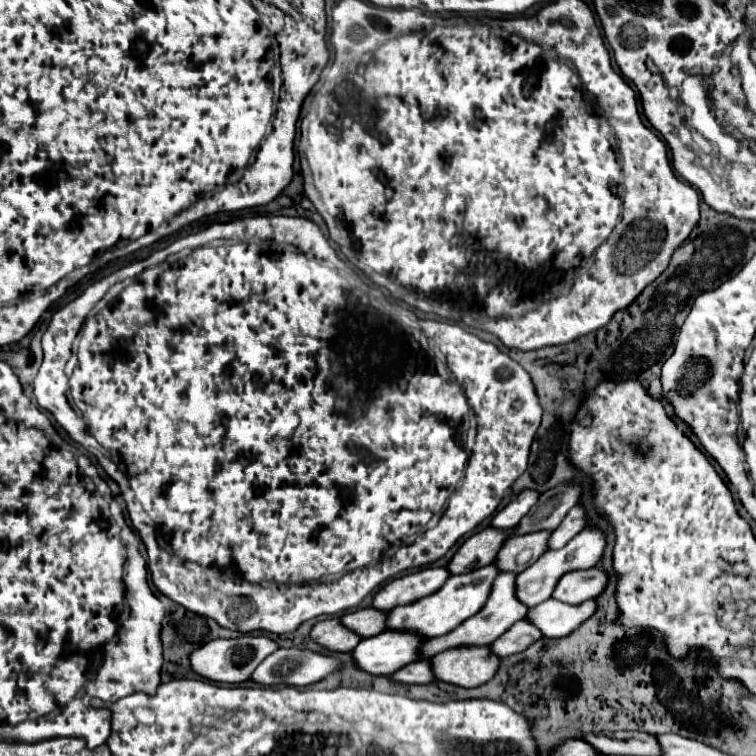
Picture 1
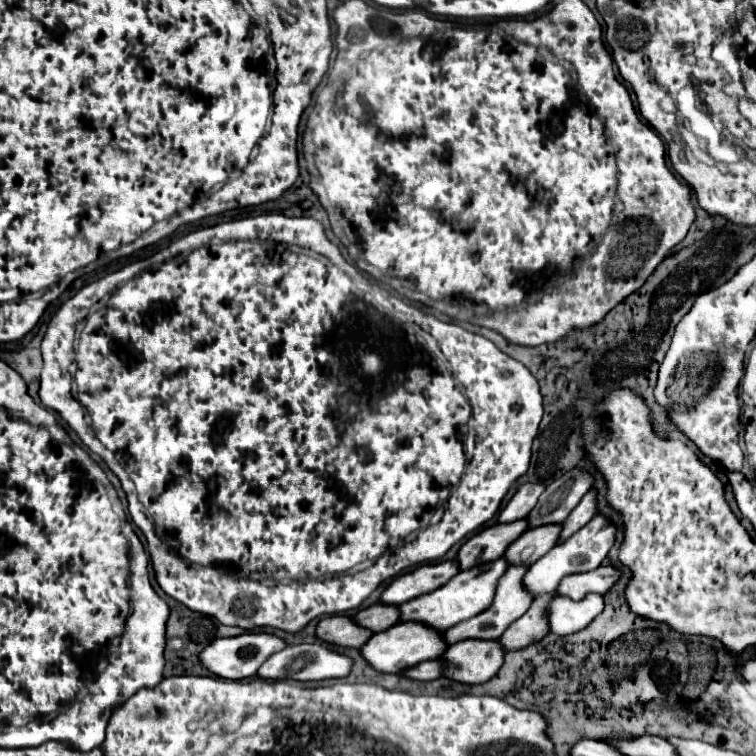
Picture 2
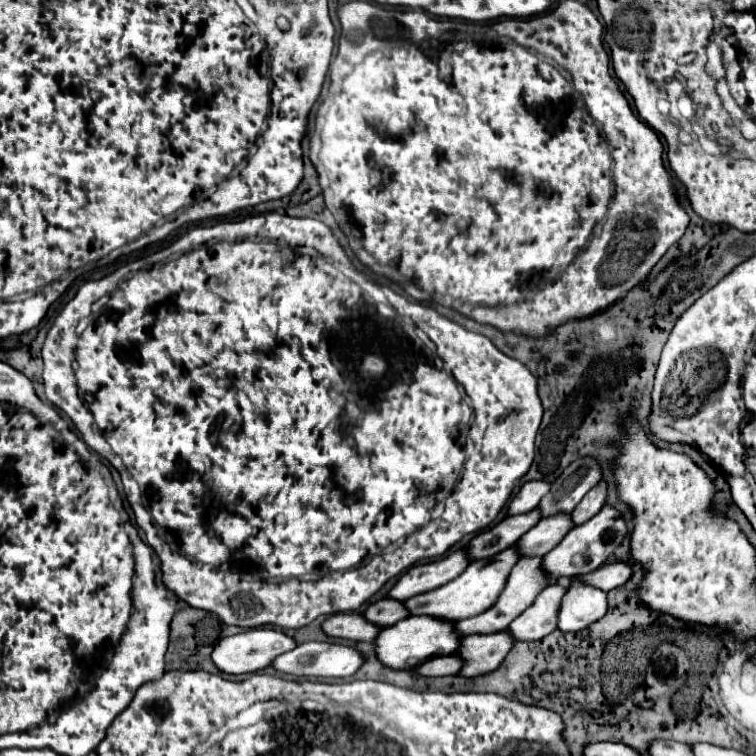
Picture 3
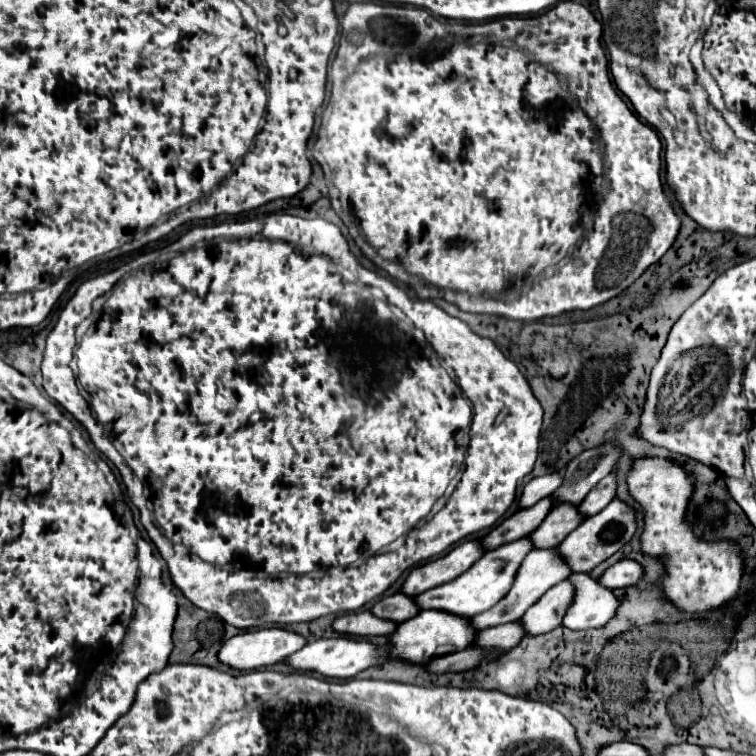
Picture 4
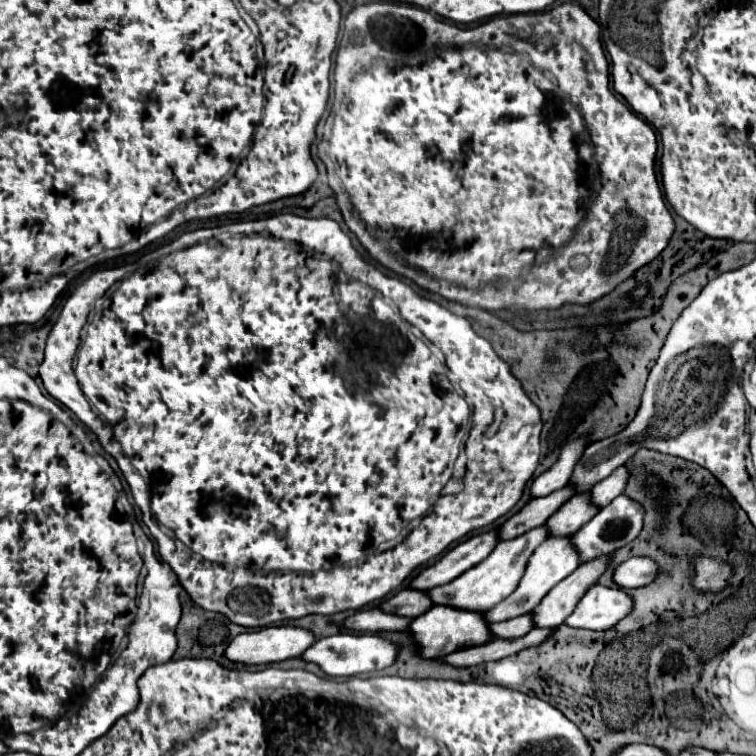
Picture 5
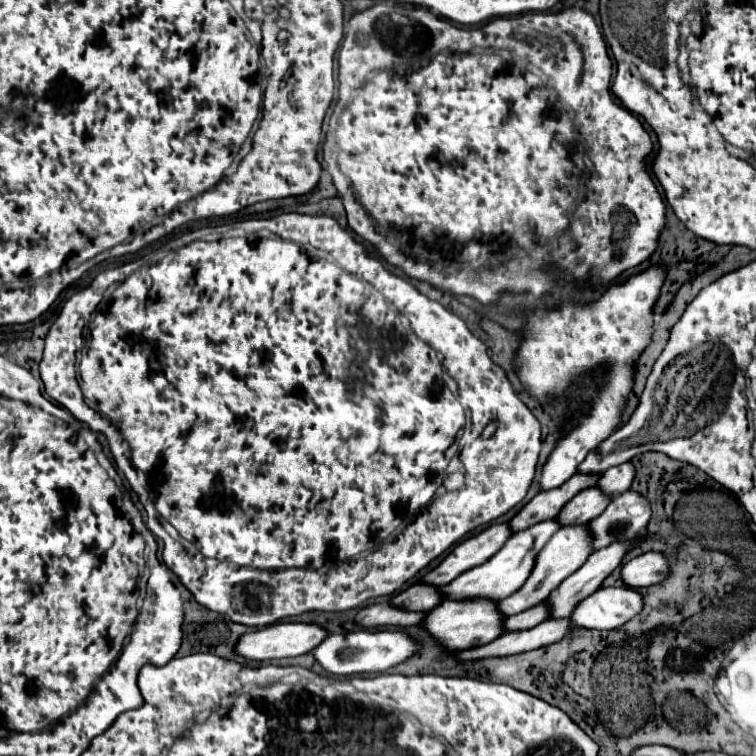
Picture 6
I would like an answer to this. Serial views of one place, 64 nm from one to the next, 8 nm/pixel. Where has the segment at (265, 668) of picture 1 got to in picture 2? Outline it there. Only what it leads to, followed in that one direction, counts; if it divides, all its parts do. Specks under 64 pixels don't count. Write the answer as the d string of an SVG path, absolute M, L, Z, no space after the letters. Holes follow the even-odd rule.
M298 644L298 646L286 646L284 650L270 656L266 660L266 664L258 670L258 676L268 678L268 680L292 678L292 680L300 680L300 682L324 680L324 678L344 678L350 674L352 664L354 664L354 660L350 656L336 652L336 650L328 648L326 644Z

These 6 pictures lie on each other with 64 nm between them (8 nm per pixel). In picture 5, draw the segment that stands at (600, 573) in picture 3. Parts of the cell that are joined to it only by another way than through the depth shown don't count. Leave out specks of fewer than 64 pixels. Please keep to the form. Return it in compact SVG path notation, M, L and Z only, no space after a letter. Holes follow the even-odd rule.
M636 556L620 564L614 572L614 582L620 588L642 588L656 578L656 562L648 556Z

